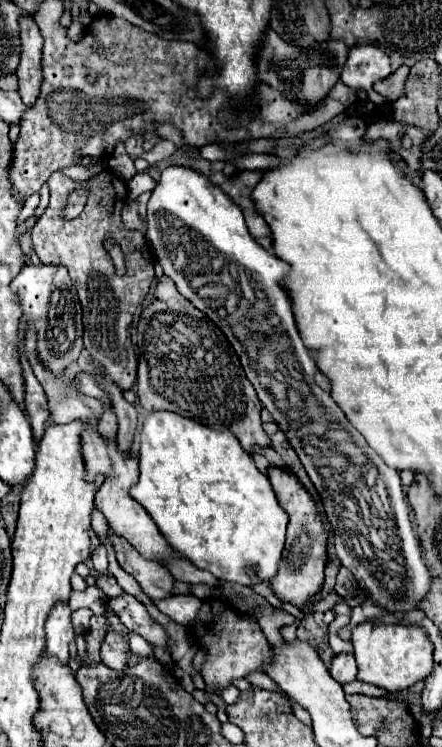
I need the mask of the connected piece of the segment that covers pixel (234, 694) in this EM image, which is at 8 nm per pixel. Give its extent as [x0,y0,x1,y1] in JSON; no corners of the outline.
[206,685,240,705]

